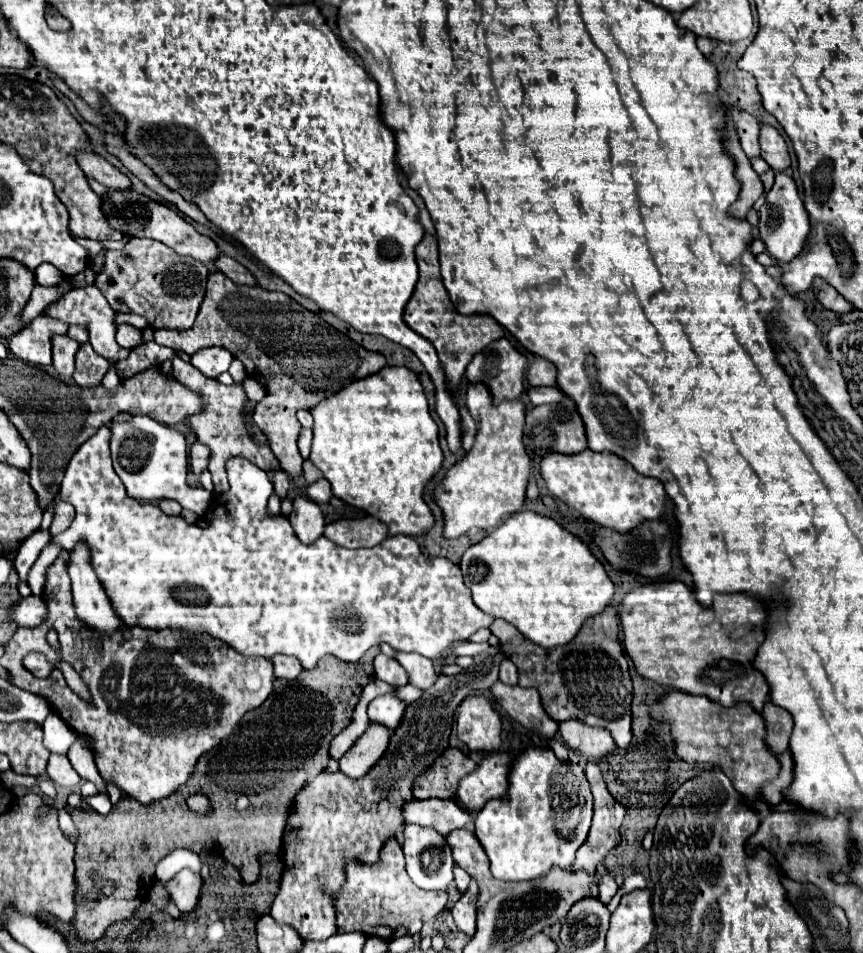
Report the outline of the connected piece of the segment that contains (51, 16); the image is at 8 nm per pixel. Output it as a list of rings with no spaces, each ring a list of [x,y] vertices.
[[[48,8],[48,12],[46,12],[46,22],[48,22],[50,28],[54,28],[54,30],[60,30],[60,32],[70,30],[70,22],[68,22],[64,16],[56,14],[54,8]]]

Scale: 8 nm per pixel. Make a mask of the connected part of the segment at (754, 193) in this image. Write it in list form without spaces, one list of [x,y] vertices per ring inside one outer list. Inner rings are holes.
[[[728,114],[728,132],[726,132],[728,140],[728,152],[736,158],[736,176],[740,178],[742,182],[742,190],[740,190],[740,196],[738,200],[730,206],[730,214],[732,216],[740,216],[740,218],[746,218],[746,212],[754,206],[754,202],[760,198],[760,194],[764,192],[764,186],[758,178],[758,174],[752,170],[750,166],[750,160],[748,156],[744,154],[744,150],[740,148],[740,142],[736,138],[736,132],[734,132],[734,124],[732,124],[732,118]]]

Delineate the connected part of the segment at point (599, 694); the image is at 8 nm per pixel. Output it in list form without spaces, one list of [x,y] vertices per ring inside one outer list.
[[[610,606],[600,616],[588,618],[576,638],[564,648],[540,648],[526,640],[506,620],[494,620],[490,632],[500,640],[500,650],[510,658],[520,672],[520,686],[536,688],[540,692],[544,710],[552,720],[580,720],[588,726],[606,728],[618,748],[626,748],[632,738],[632,682],[628,660],[618,640],[616,610]]]

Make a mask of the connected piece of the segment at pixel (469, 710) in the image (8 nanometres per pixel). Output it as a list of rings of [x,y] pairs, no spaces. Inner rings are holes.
[[[484,696],[462,700],[456,732],[470,750],[496,750],[500,746],[500,718]]]

